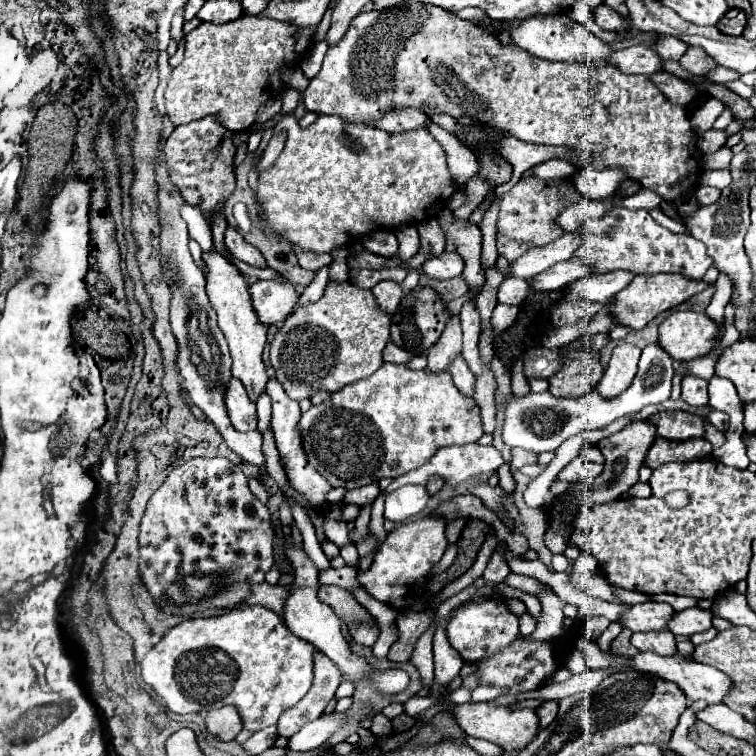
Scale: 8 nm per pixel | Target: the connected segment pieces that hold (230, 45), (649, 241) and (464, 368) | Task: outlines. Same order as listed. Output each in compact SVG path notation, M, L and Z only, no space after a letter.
M240 14L236 20L226 24L202 22L198 28L194 28L190 34L184 36L184 60L180 66L172 70L172 76L166 86L164 96L170 120L174 122L174 126L180 126L214 114L218 116L218 122L230 132L250 130L250 126L256 122L258 108L268 98L276 98L282 94L284 90L282 68L294 64L298 66L304 60L304 56L310 52L314 44L314 34L316 26L298 28L290 22L278 22L266 16L252 16L252 14Z
M614 208L606 216L596 220L584 220L578 228L582 238L580 248L572 258L586 264L588 274L606 274L612 270L628 270L632 274L682 274L690 280L702 280L712 266L706 246L690 234L674 234L660 226L646 210Z
M462 356L456 358L456 360L450 364L450 370L448 370L448 372L452 374L456 388L458 388L464 396L472 398L472 396L474 396L474 384L476 384L476 378L474 378L474 374L470 372L470 368L468 368L468 364L464 362Z

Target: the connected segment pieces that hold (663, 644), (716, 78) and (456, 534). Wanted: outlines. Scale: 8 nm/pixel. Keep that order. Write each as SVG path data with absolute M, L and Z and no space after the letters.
M650 630L650 632L636 632L630 638L632 646L638 650L650 650L660 656L670 656L676 652L676 640L674 634L668 630Z
M714 66L710 74L706 74L706 78L710 82L716 82L716 84L726 84L726 82L732 82L732 80L738 80L740 74L734 74L732 70L726 70L722 66Z
M458 518L458 520L452 520L452 522L446 524L446 538L448 538L450 544L454 544L460 538L460 532L462 532L464 524L466 524L464 518Z

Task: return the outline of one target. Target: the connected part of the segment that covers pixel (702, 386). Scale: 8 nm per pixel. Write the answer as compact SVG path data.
M686 376L682 380L682 400L690 406L706 406L708 404L708 380L698 376Z

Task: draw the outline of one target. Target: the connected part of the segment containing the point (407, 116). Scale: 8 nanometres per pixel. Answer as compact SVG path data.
M390 108L380 120L376 120L372 126L386 130L386 132L404 132L404 130L418 130L426 128L426 114L414 108Z

